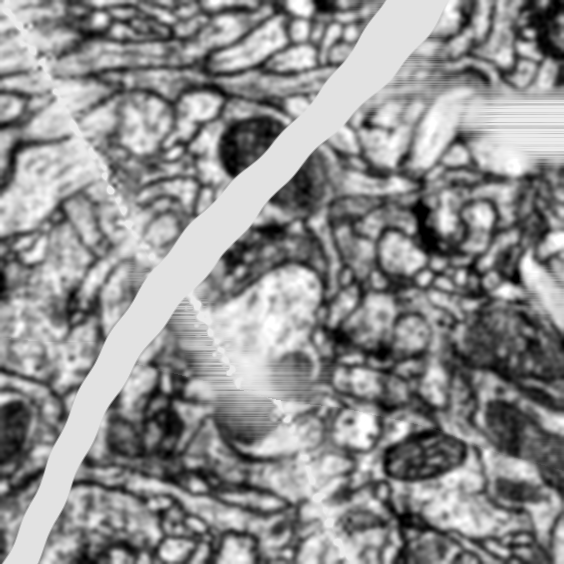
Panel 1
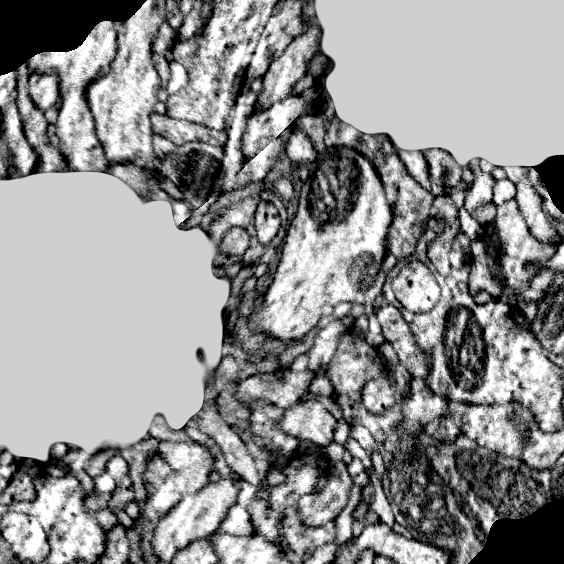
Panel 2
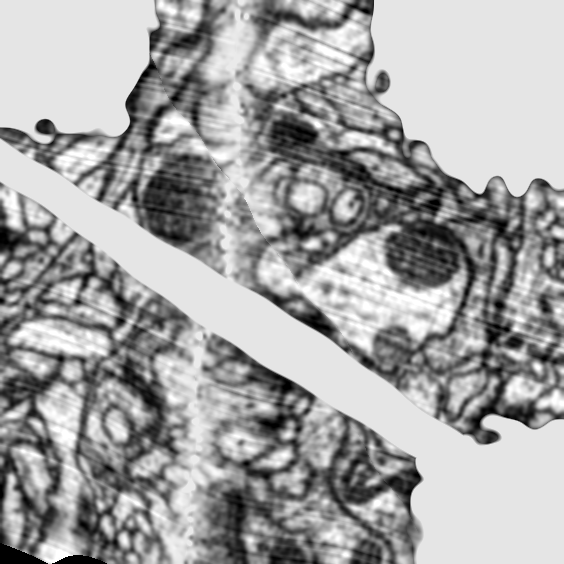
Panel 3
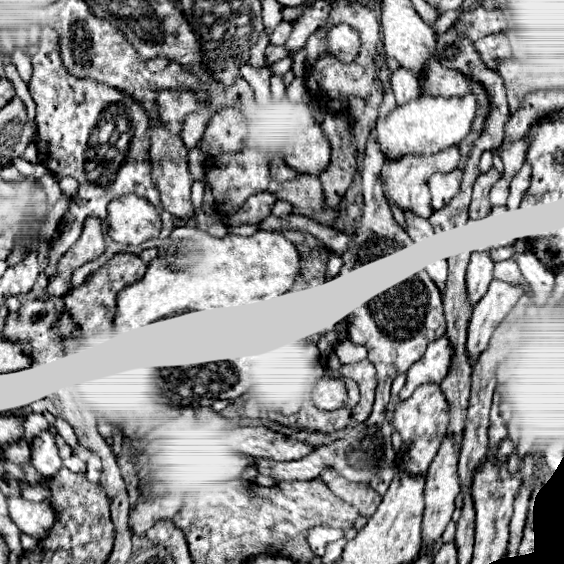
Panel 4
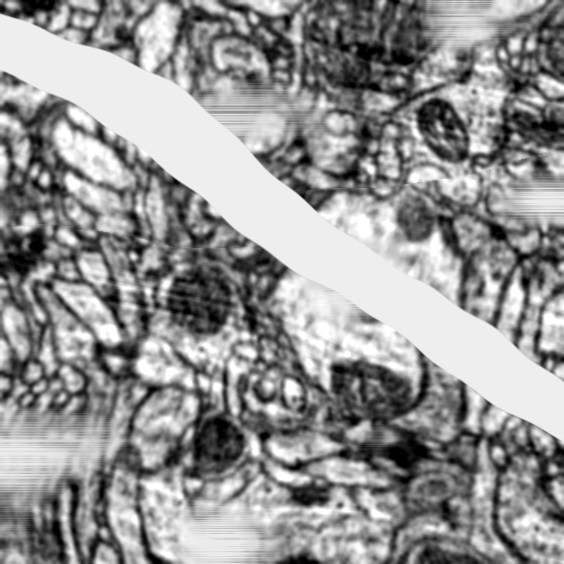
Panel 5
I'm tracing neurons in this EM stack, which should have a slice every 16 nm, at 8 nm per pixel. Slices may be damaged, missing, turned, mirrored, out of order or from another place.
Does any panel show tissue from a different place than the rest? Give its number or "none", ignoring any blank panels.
none

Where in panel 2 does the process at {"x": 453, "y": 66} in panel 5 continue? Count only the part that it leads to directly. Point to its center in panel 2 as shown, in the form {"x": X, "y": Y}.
{"x": 510, "y": 428}

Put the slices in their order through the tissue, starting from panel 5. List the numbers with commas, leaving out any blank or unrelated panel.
5, 2, 1, 4, 3

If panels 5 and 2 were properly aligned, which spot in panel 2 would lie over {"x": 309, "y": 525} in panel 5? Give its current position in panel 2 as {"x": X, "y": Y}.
{"x": 223, "y": 56}

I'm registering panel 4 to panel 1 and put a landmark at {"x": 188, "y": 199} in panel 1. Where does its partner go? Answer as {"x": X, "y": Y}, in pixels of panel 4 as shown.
{"x": 355, "y": 372}

